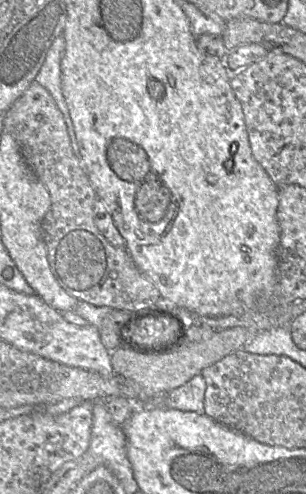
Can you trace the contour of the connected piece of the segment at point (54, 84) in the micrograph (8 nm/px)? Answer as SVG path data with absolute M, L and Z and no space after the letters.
M63 34L54 40L35 81L49 91L61 113L71 117L61 87L61 60L65 45Z

